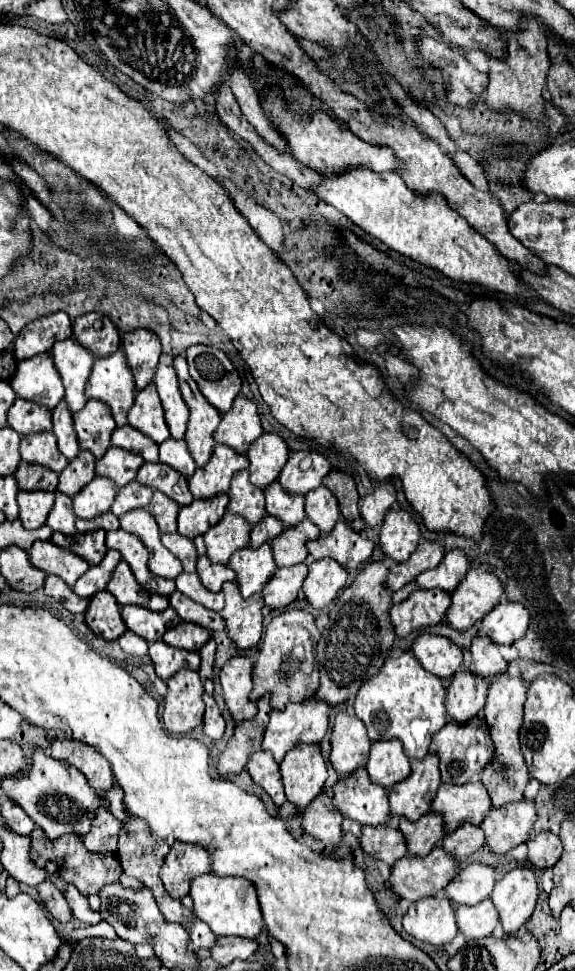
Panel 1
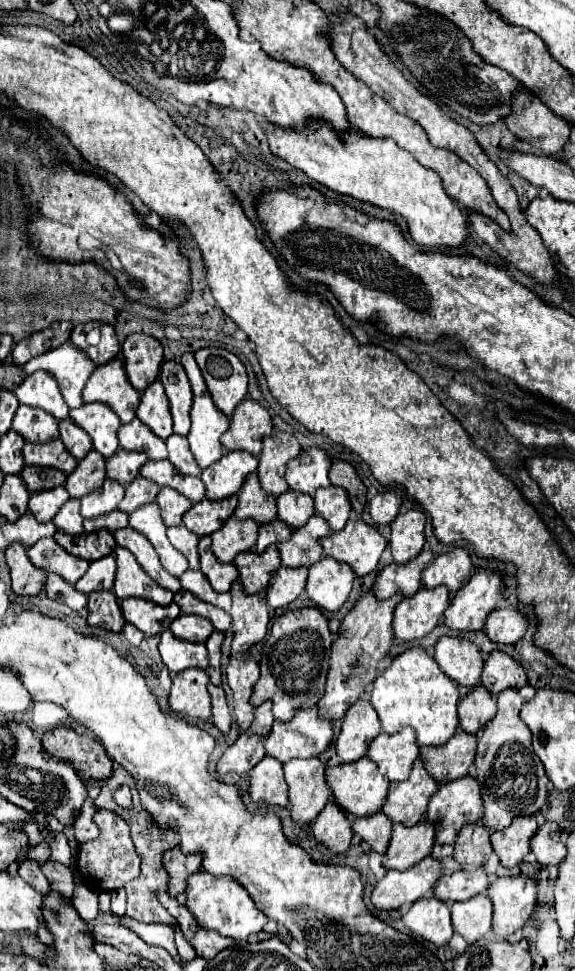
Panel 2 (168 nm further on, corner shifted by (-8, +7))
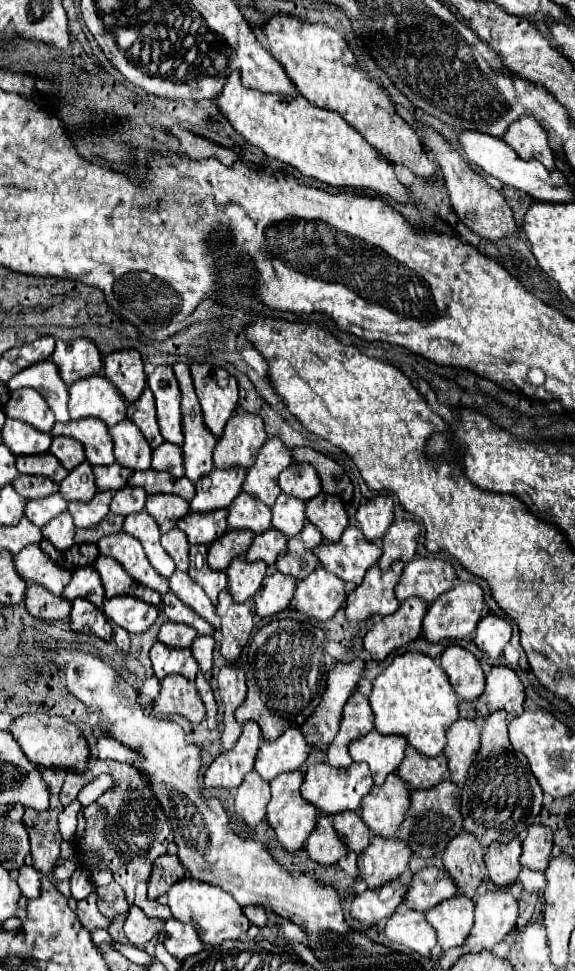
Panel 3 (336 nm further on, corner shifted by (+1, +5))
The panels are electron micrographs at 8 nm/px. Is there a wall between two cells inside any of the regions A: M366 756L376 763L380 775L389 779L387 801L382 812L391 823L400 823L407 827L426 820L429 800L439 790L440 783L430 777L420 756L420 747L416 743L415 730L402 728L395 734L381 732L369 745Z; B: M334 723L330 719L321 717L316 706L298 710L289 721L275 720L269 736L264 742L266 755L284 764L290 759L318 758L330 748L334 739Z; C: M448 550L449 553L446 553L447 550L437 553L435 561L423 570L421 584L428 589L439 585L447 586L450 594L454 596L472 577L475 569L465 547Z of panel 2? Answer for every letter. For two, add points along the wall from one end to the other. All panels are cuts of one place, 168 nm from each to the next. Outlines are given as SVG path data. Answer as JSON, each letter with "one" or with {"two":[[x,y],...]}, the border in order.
{"A":{"two":[[419,756],[412,763],[411,770],[405,779],[400,781],[392,780],[390,782]]},"B":"one","C":"one"}

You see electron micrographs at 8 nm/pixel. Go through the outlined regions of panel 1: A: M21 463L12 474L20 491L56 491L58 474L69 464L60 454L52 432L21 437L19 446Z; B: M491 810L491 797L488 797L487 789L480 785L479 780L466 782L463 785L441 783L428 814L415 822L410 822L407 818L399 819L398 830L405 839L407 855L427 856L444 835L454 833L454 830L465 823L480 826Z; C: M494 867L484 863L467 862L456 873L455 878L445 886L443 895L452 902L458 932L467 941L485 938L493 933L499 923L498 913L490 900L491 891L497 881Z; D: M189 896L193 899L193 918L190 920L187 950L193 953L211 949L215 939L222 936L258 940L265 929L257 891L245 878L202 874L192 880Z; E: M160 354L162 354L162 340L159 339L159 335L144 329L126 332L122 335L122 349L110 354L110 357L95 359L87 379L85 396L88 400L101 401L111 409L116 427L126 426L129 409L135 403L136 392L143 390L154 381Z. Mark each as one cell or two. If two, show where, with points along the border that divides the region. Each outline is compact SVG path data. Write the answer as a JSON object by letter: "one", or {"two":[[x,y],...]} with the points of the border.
{"A":{"two":[[21,461],[42,465],[51,469],[57,475]]},"B":{"two":[[430,811],[436,812],[439,815],[444,834]]},"C":{"two":[[489,898],[486,897],[477,903],[459,904],[454,907]]},"D":{"two":[[193,917],[195,916],[202,921],[217,937]]},"E":{"two":[[122,349],[126,366],[130,370],[134,381],[134,388],[137,391]]}}

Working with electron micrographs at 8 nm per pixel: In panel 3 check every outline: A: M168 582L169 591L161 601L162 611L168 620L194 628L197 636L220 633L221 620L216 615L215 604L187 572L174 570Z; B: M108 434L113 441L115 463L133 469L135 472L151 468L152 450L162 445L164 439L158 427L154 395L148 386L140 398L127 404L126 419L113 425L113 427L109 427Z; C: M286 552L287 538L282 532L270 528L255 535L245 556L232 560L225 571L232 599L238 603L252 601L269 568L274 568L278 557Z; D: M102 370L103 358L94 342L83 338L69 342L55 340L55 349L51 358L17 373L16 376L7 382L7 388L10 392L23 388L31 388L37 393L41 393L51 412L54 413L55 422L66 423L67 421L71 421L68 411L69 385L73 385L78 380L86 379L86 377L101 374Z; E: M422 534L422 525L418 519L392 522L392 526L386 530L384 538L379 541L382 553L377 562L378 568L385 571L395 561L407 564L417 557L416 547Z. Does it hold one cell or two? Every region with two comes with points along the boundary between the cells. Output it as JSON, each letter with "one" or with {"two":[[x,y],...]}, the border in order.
{"A":{"two":[[169,591],[173,592],[201,616],[216,633]]},"B":{"two":[[126,419],[140,431],[153,449]]},"C":{"two":[[243,557],[251,561],[262,560],[269,567]]},"D":{"two":[[51,358],[57,368],[58,375],[68,386]]},"E":"one"}

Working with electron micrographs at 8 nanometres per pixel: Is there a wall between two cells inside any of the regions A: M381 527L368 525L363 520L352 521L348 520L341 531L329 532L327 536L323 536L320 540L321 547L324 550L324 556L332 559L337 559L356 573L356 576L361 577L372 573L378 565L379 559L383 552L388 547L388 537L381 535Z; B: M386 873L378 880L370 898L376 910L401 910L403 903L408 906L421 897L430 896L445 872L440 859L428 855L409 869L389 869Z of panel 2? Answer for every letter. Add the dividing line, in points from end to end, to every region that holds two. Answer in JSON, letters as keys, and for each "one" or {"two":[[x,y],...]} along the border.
{"A":"one","B":"one"}

